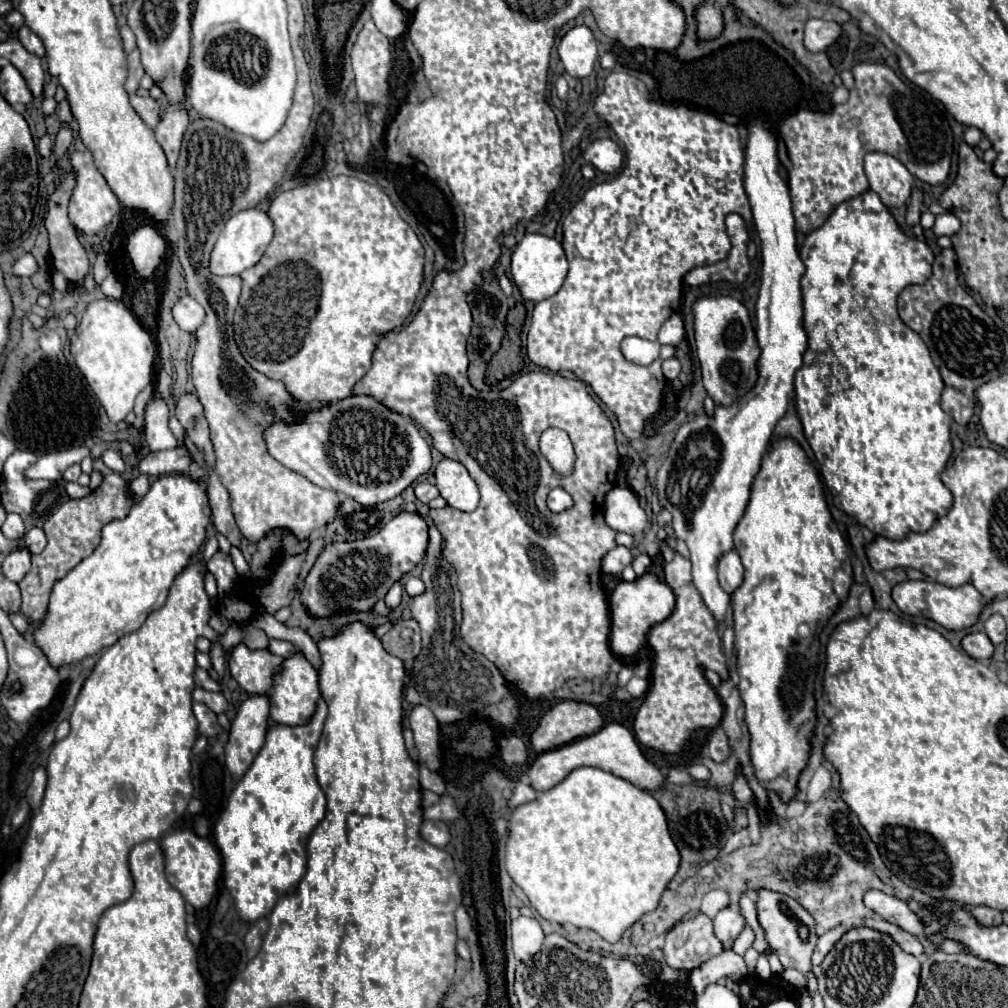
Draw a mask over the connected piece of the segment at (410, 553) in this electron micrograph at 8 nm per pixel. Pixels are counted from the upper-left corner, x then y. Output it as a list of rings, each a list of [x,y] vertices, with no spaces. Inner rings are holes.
[[[418,513],[396,515],[382,531],[366,539],[328,543],[306,577],[300,601],[310,617],[334,617],[340,611],[368,613],[404,573],[410,573],[422,561],[426,547],[428,525]]]

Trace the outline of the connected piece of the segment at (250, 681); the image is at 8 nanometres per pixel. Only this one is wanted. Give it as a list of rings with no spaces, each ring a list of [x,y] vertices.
[[[244,643],[236,645],[228,669],[238,685],[250,695],[264,695],[272,689],[272,679],[282,665],[282,657],[270,653],[268,649],[248,649]]]

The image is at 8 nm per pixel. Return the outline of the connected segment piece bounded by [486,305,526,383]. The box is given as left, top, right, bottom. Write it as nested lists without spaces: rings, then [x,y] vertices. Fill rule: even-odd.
[[[516,305],[514,309],[510,309],[508,317],[506,317],[506,337],[502,339],[502,347],[500,351],[492,357],[492,361],[487,367],[487,377],[490,381],[498,383],[520,371],[522,367],[522,357],[520,357],[520,331],[522,331],[522,323],[526,317],[526,309],[524,305]]]

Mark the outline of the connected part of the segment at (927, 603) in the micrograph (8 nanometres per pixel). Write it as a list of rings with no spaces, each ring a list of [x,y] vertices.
[[[926,579],[902,581],[892,589],[892,599],[902,613],[928,617],[950,631],[962,631],[972,627],[982,611],[982,595],[970,583],[964,583],[960,587],[946,587],[942,583],[932,583]]]

